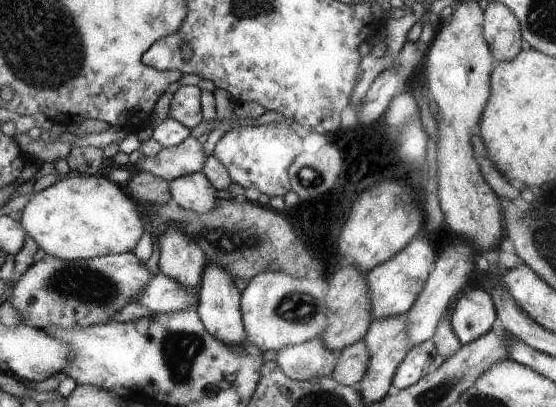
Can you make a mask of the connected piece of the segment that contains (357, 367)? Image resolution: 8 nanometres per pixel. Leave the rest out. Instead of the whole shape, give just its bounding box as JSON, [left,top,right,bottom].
[332,340,371,388]

